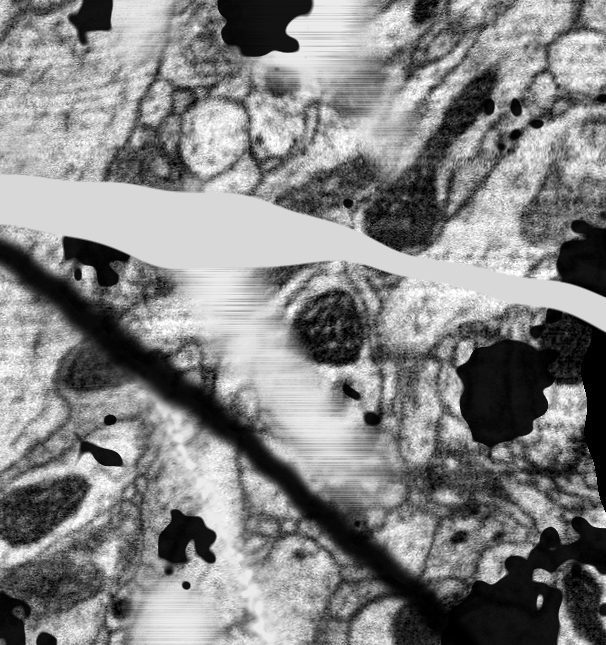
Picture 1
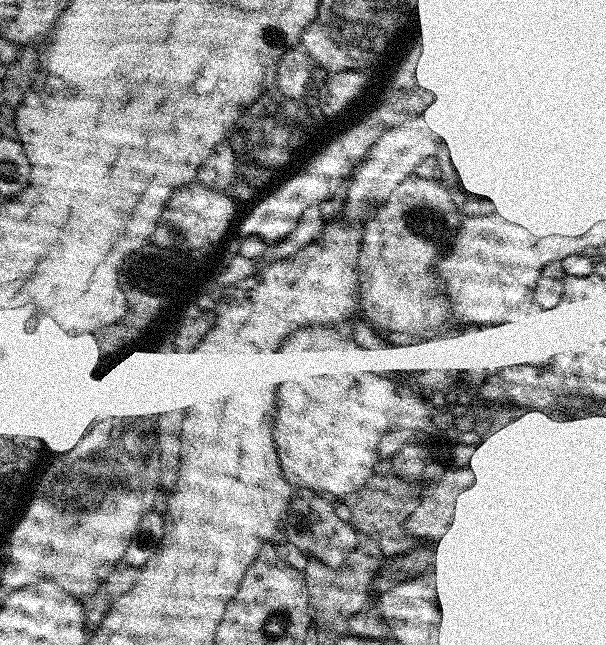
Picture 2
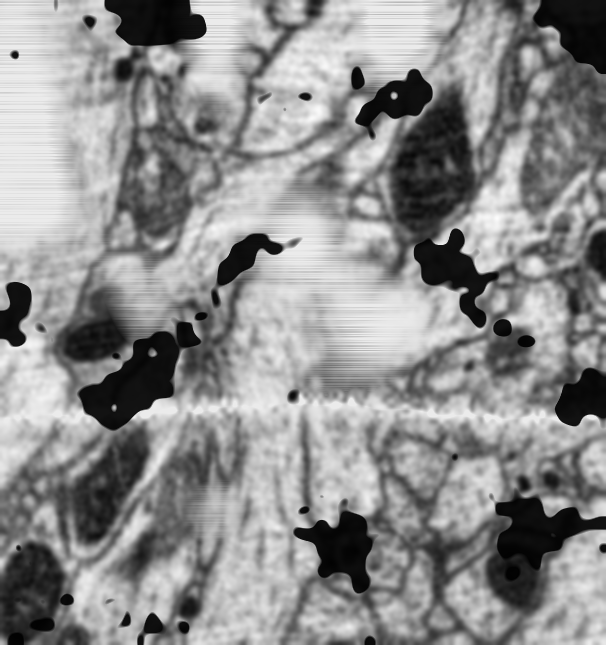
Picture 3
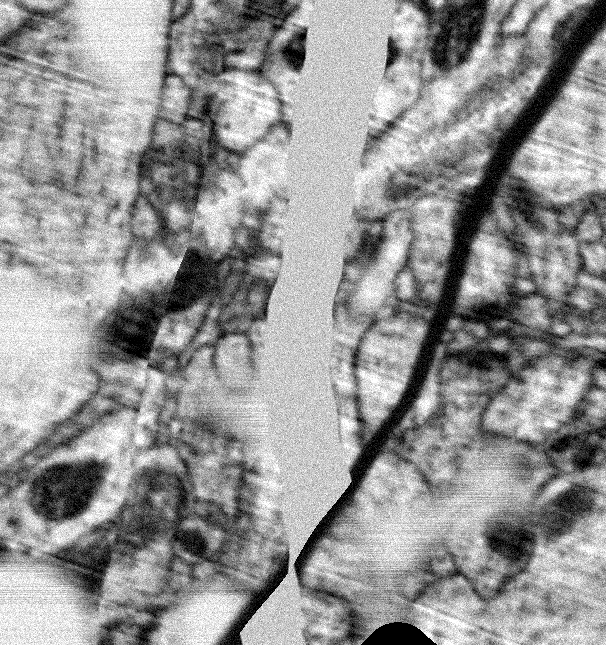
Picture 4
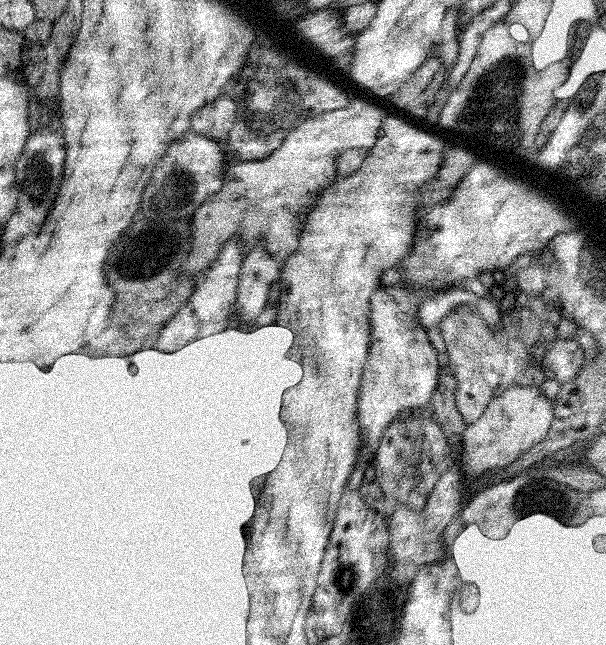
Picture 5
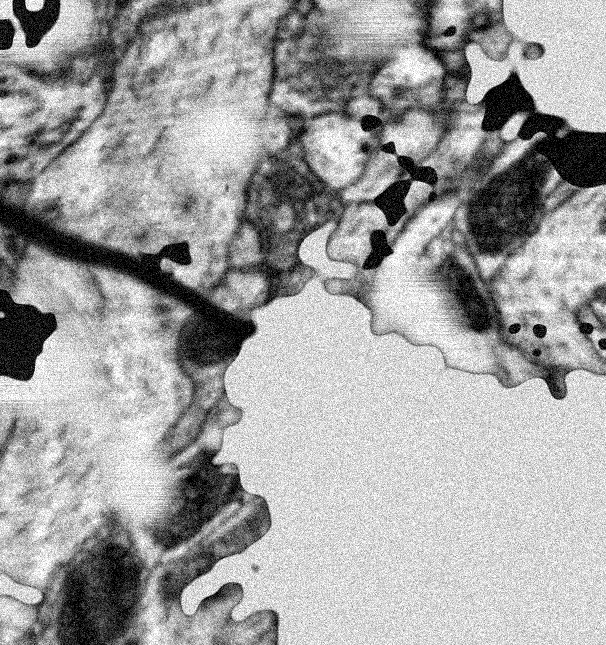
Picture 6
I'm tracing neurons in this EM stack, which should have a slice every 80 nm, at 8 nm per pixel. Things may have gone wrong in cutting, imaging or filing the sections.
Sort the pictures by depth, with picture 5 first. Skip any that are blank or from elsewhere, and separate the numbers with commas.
5, 3, 2, 6, 1, 4

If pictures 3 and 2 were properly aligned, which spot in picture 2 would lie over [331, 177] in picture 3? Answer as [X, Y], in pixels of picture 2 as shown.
[394, 143]

